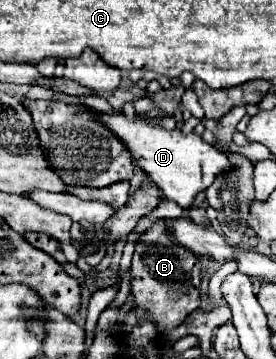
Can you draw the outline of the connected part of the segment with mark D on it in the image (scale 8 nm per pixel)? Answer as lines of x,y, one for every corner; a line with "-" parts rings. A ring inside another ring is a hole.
93,108
89,110
105,128
113,132
113,136
117,136
125,144
131,158
139,164
139,168
147,176
151,176
151,180
161,188
163,196
169,200
175,200
181,208
189,208
199,192
207,190
219,174
227,172
227,168
233,168
231,160
225,154
221,154
221,150
217,150
215,146
203,142
201,134
197,132
183,134
179,128
167,130
163,126
149,124
147,118
129,120
125,118
123,108
119,110
113,108
111,114
99,112

